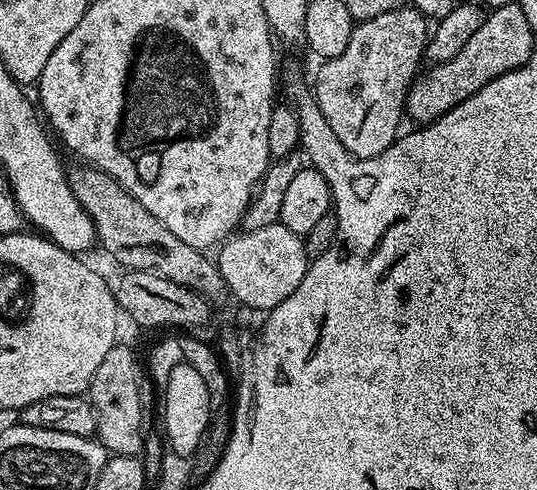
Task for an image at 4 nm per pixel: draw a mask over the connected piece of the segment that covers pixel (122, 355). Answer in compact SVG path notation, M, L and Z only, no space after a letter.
M122 345L108 349L90 382L88 398L96 413L96 439L110 455L141 456L142 391L138 388L138 359Z

